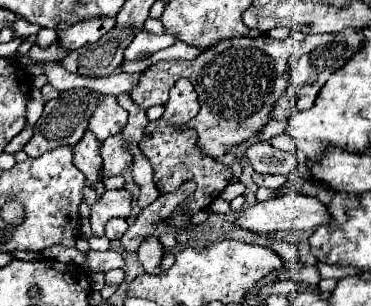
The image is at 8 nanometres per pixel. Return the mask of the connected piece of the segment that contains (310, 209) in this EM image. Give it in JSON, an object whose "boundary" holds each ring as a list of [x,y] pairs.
{"boundary":[[[289,194],[289,196],[277,196],[265,202],[257,202],[249,208],[243,208],[239,212],[239,216],[235,218],[235,224],[243,230],[249,232],[277,232],[277,230],[315,230],[317,226],[329,222],[329,212],[327,208],[311,196],[303,196],[303,194]]]}

